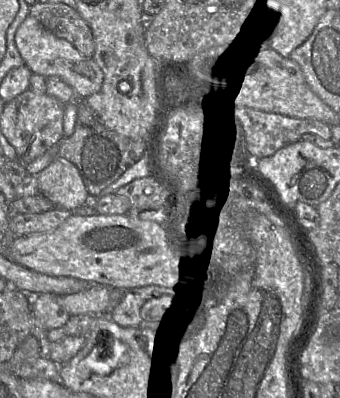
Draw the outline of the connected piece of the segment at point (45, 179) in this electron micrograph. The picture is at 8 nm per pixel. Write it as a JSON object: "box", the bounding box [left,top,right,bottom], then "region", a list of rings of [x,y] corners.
{"box":[38,157,90,211],"region":[[[60,157],[38,174],[38,187],[56,208],[70,211],[82,207],[90,195],[78,168]]]}

